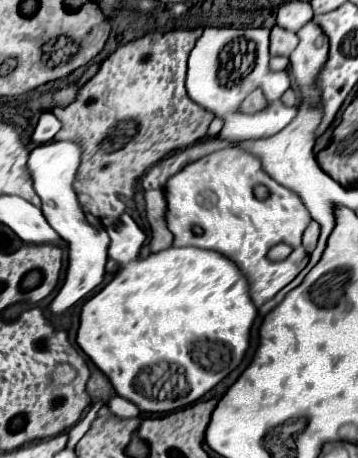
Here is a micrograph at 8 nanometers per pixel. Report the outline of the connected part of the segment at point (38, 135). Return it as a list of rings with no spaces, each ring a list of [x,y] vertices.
[[[42,113],[32,141],[38,143],[40,147],[36,147],[30,153],[28,159],[28,171],[32,175],[34,181],[34,189],[36,193],[42,197],[42,213],[46,215],[46,221],[50,223],[50,227],[64,239],[68,241],[68,269],[66,269],[66,279],[58,291],[58,295],[54,297],[50,311],[54,315],[64,313],[68,307],[72,307],[76,301],[80,301],[82,297],[86,297],[88,293],[92,293],[96,287],[100,287],[106,279],[106,261],[108,261],[108,245],[110,245],[110,237],[108,233],[98,233],[86,219],[82,205],[78,203],[78,195],[74,191],[74,179],[80,167],[80,157],[82,157],[82,149],[78,147],[78,143],[72,141],[54,141],[54,135],[60,131],[60,121],[56,119],[54,113]]]

